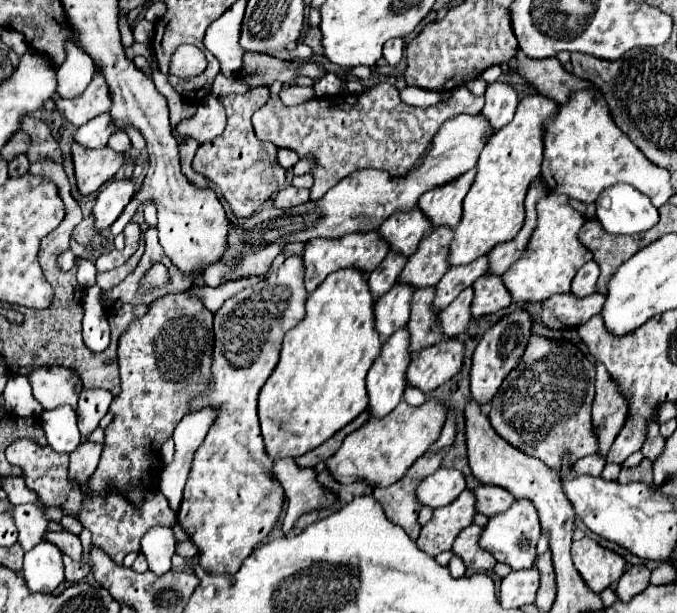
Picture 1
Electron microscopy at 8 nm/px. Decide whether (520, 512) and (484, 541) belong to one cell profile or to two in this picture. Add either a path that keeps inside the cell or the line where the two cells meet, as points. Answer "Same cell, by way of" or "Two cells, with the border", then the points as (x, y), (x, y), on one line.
Same cell, by way of (503, 527)

